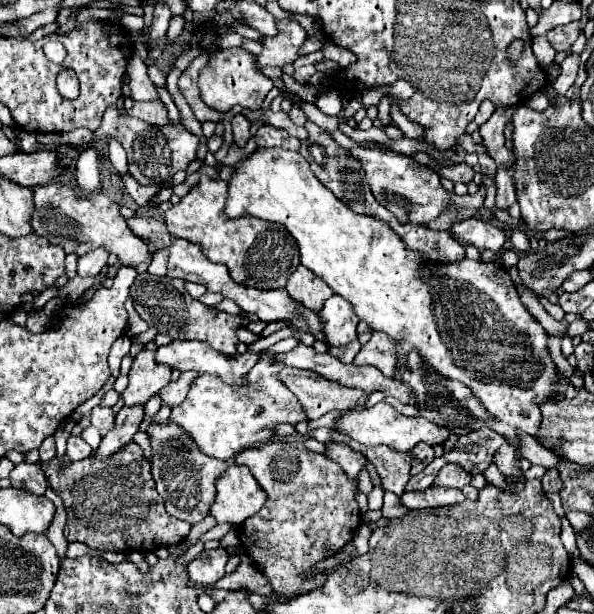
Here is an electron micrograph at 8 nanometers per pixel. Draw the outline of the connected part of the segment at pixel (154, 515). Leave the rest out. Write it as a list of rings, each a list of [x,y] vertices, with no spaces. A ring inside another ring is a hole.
[[[130,443],[130,447],[122,447],[120,451],[116,451],[116,455],[110,455],[104,461],[88,457],[82,465],[70,465],[66,463],[66,457],[64,461],[58,461],[58,457],[54,457],[48,463],[40,463],[40,467],[50,487],[64,501],[64,509],[68,513],[64,535],[68,541],[78,541],[98,551],[144,553],[166,543],[182,541],[192,529],[190,523],[182,523],[180,519],[168,515],[164,501],[154,487],[150,463],[136,443]],[[98,511],[106,511],[106,515],[98,519]]]

